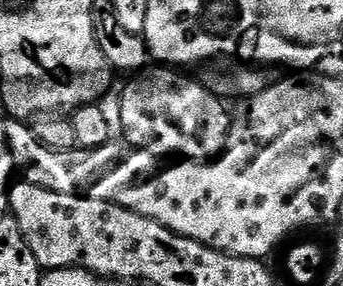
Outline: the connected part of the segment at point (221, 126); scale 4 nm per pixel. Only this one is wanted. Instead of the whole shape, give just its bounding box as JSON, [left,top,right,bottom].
[121,64,233,160]

